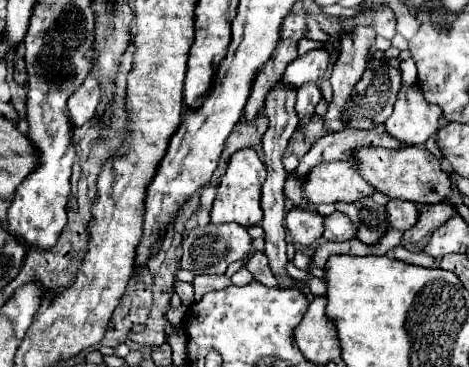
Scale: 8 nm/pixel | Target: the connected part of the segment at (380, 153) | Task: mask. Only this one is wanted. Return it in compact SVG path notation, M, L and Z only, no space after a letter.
M405 146L399 150L359 148L355 150L355 158L359 160L359 172L363 178L389 198L409 200L415 204L437 204L451 194L453 184L449 172L441 168L441 160L425 146Z

